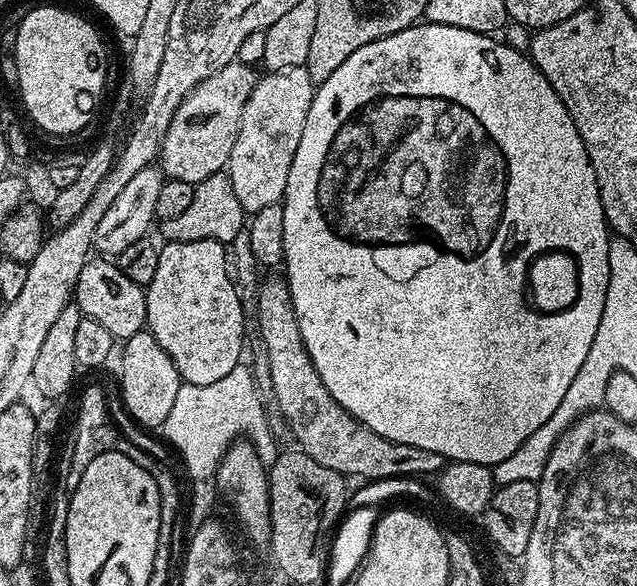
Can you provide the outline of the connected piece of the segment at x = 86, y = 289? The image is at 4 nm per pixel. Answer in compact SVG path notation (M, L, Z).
M90 258L86 261L76 281L73 303L77 304L83 317L100 322L112 334L115 341L125 342L132 334L146 328L146 290L132 278L127 278L110 258Z

